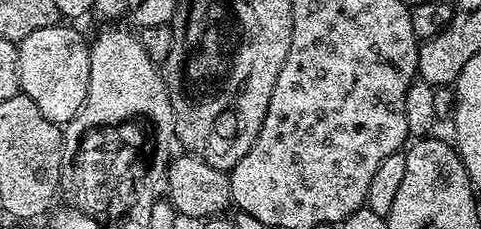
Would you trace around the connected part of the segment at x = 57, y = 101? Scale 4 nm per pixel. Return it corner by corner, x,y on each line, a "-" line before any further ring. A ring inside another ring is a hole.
60,23
53,27
41,27
41,31
33,31
33,35
18,42
21,91
29,99
33,99
33,103
37,103
37,108
41,110
41,115
45,115
45,119
60,127
66,126
67,122
72,121
81,111
87,98
91,74
91,50
88,38
83,38
77,30
70,29
67,25
70,24

